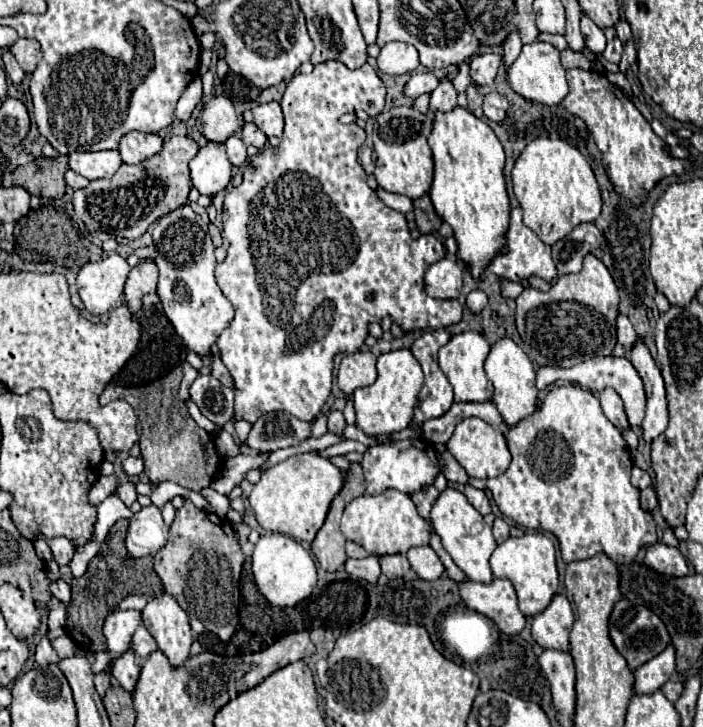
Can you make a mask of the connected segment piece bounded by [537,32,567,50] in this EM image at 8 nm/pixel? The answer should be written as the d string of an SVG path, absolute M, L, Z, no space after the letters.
M539 32L537 40L543 40L543 42L553 44L557 50L565 50L565 48L567 48L567 40L565 40L565 36L561 36L561 34L543 34L543 32Z

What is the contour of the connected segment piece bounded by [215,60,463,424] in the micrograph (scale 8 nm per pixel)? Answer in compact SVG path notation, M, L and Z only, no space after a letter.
M327 60L323 64L317 64L311 74L295 74L285 88L285 94L281 98L281 108L285 116L285 132L281 136L279 146L267 146L259 150L247 164L243 172L243 182L233 188L223 202L223 238L229 240L227 258L217 264L215 268L215 280L221 288L221 292L231 300L235 306L235 318L231 326L219 336L217 346L221 350L221 360L227 366L227 370L233 376L235 382L235 418L243 418L247 422L255 422L259 416L275 410L285 410L297 418L303 418L305 422L311 422L325 400L331 394L331 378L333 378L333 356L341 350L359 350L367 338L367 324L369 322L381 322L385 316L389 316L395 324L399 324L407 334L413 330L435 330L435 328L447 328L453 324L459 324L463 318L463 308L459 300L435 300L425 294L423 288L423 276L427 268L439 260L445 258L445 246L441 240L437 240L433 234L423 234L417 240L411 238L405 216L401 212L395 212L387 208L377 194L367 186L367 174L357 162L357 150L365 142L365 130L355 124L341 124L339 116L347 112L355 113L358 110L365 111L370 117L375 117L382 112L385 106L385 84L377 76L377 72L363 64L357 70L349 70L345 64L337 60Z

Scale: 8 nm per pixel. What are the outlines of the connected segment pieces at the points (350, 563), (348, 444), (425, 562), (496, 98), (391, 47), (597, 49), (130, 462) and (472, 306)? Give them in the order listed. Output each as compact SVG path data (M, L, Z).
M369 556L365 560L355 560L355 558L347 558L345 564L343 564L345 572L349 572L353 578L363 578L371 584L377 584L377 578L381 574L381 568L379 568L379 560L377 556Z
M350 439L343 440L339 444L330 446L325 450L316 452L324 458L331 458L333 456L343 456L350 452L364 453L368 449L367 446L363 446L359 441L354 441Z
M431 546L411 548L407 552L407 560L411 562L411 568L415 570L415 574L423 580L437 580L445 572L439 556Z
M497 92L487 94L483 100L483 112L491 122L503 122L507 118L507 108L509 108L507 98Z
M389 42L377 56L377 66L389 76L411 74L419 66L419 52L407 42Z
M581 12L581 34L585 36L587 48L591 48L595 54L601 54L605 50L605 34L603 30Z
M129 456L129 458L123 460L123 470L125 470L125 474L129 474L129 476L137 476L137 474L143 472L143 462L141 462L139 458Z
M472 291L466 299L467 308L471 313L479 314L481 310L487 305L488 298L482 291Z

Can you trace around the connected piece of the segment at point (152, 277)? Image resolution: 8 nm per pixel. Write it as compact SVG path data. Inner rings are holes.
M141 260L135 268L131 268L127 284L125 284L125 298L131 314L135 316L141 310L141 298L157 288L157 264L153 260Z

